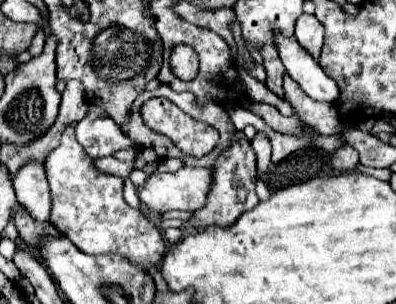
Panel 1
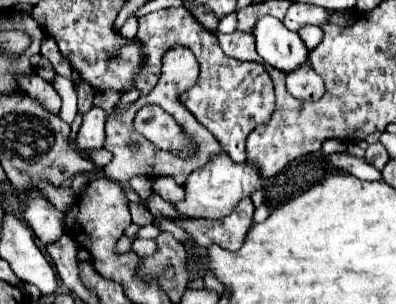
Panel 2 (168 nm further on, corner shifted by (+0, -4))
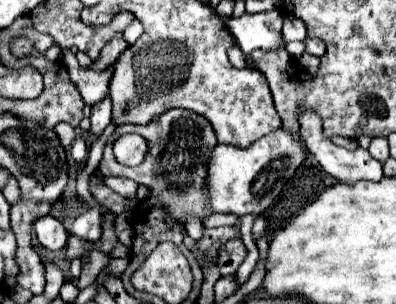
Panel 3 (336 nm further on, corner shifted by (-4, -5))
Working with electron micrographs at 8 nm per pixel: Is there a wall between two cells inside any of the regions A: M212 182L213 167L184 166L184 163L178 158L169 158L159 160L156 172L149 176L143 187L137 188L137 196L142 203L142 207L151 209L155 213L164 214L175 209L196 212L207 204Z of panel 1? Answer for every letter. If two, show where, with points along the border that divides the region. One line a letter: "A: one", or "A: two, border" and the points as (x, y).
A: two, border (183, 166), (173, 172), (156, 172)

